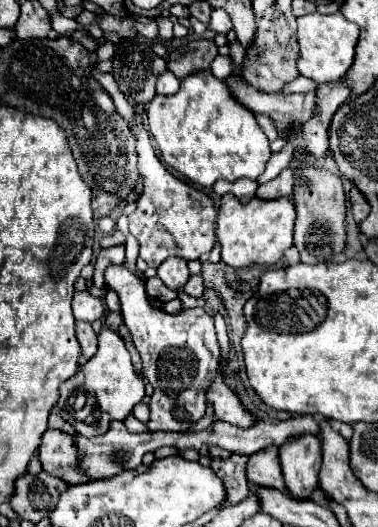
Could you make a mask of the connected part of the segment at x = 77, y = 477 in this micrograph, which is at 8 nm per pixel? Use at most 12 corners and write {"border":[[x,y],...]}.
{"border":[[46,430],[42,470],[68,484],[86,482],[78,470],[74,434]]}

